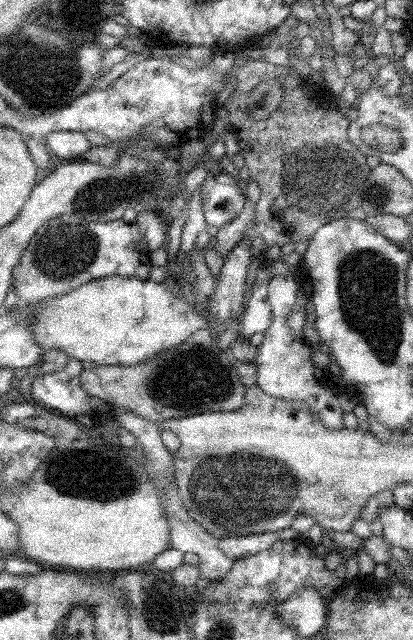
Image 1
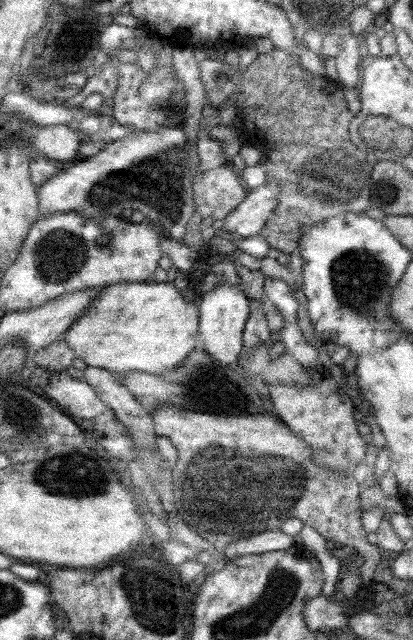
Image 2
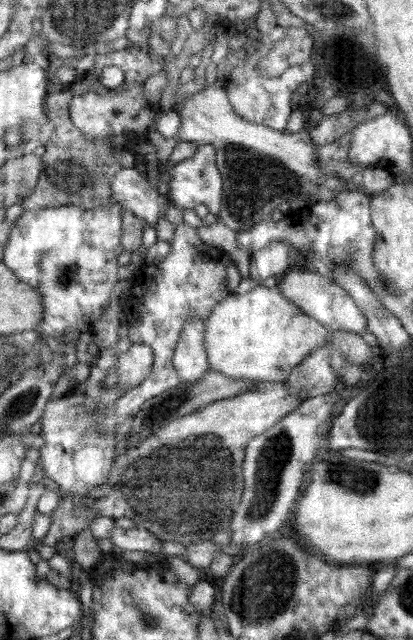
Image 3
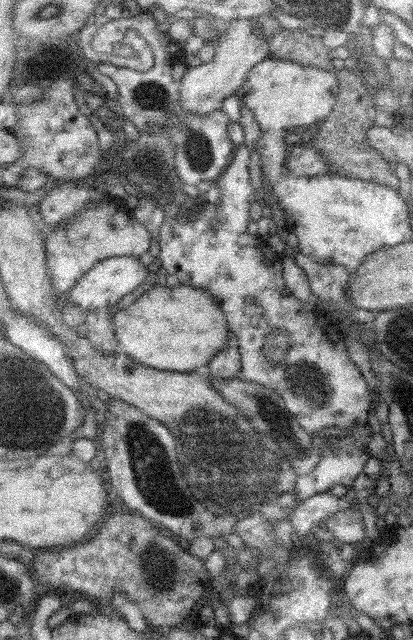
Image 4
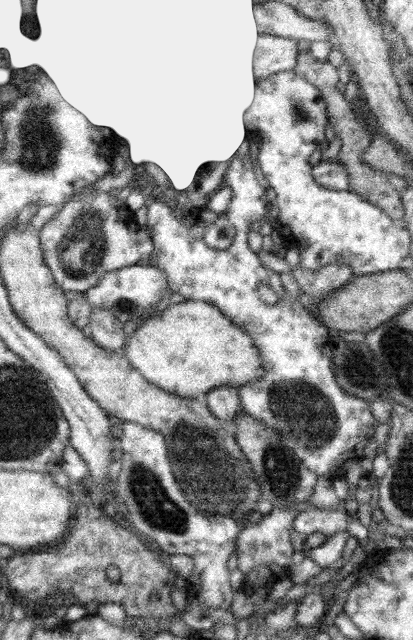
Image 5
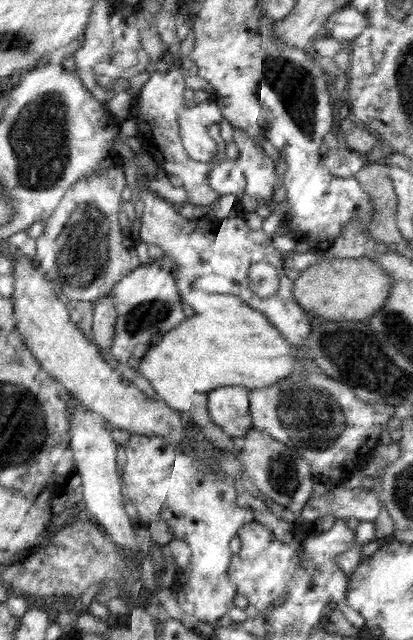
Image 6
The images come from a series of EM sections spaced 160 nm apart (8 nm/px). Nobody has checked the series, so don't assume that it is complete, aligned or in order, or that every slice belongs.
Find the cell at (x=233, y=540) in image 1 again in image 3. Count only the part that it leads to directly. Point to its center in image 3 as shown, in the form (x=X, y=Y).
(x=135, y=540)

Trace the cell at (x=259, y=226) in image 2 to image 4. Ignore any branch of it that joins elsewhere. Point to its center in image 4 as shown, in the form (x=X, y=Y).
(x=306, y=161)

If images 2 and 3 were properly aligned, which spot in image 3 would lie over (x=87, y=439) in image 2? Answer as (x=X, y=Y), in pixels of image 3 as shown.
(x=325, y=439)

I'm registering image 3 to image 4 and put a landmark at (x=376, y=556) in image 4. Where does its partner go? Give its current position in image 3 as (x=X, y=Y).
(x=48, y=580)

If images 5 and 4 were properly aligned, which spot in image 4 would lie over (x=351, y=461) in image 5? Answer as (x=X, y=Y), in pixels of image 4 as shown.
(x=358, y=438)

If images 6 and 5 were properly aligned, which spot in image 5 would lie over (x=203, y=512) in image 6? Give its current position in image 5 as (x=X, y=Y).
(x=201, y=523)

